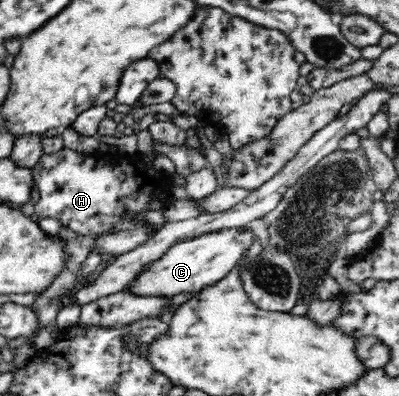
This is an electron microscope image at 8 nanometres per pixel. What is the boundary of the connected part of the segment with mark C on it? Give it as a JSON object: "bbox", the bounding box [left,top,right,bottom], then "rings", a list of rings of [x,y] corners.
{"bbox":[127,227,254,297],"rings":[[[232,227],[176,243],[148,269],[144,269],[132,283],[129,283],[127,291],[140,297],[148,297],[148,295],[174,297],[180,293],[199,292],[224,279],[238,267],[238,261],[242,259],[242,255],[246,255],[254,241],[254,236],[249,227]]]}

